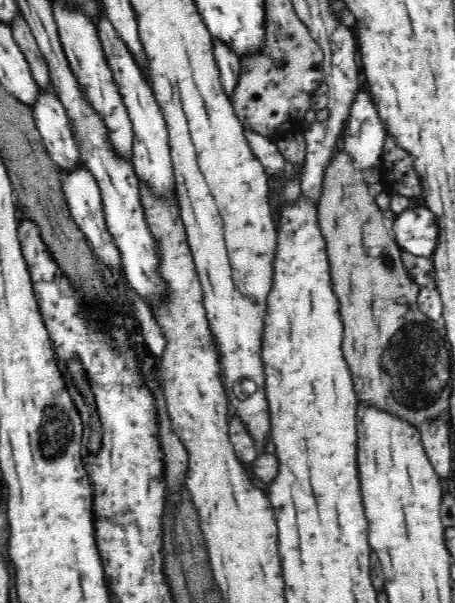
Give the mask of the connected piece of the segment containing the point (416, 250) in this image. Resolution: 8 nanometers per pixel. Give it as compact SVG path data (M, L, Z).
M427 205L397 214L391 229L397 245L411 254L433 256L439 247L439 220Z

